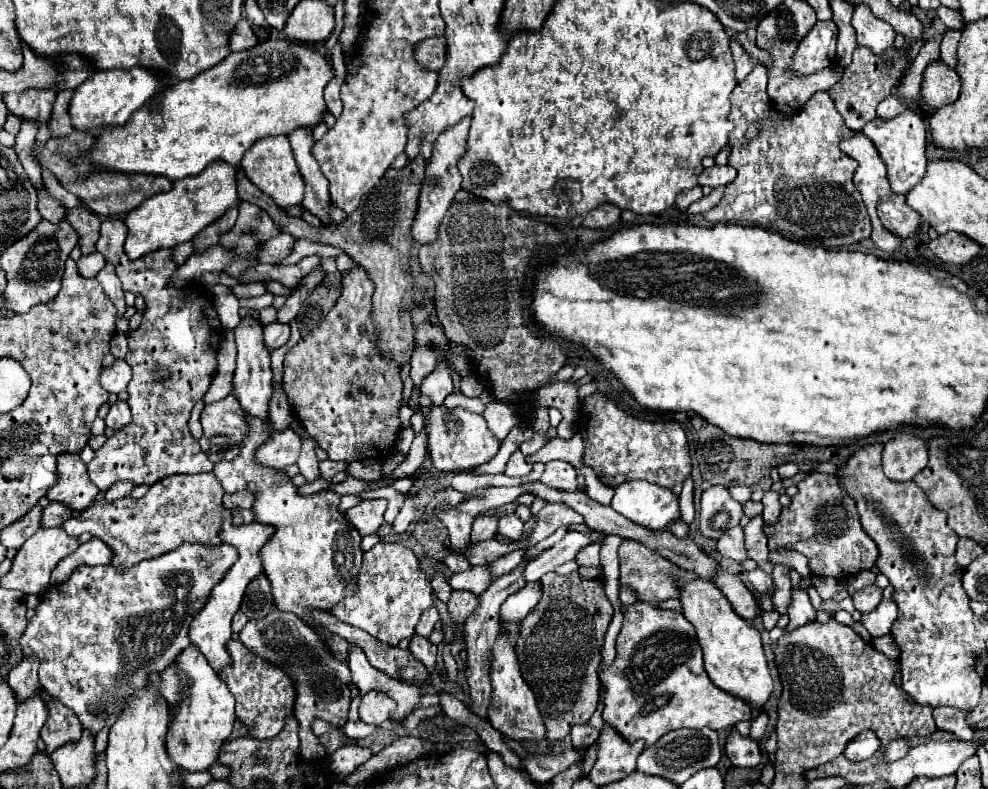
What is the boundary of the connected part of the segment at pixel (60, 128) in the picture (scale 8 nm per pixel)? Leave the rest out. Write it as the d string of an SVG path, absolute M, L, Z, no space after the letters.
M60 90L58 92L58 98L56 98L54 110L52 110L52 118L50 118L52 136L64 136L74 130L74 126L70 122L70 114L68 114L72 94L74 94L74 90Z

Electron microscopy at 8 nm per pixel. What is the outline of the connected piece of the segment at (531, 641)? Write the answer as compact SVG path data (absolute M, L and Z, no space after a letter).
M552 572L540 582L544 586L544 596L522 620L516 654L522 676L536 694L546 724L546 738L556 742L568 736L574 724L588 722L598 706L600 652L612 620L612 604L604 596L604 590L596 590L596 582L584 580L576 572L568 576Z

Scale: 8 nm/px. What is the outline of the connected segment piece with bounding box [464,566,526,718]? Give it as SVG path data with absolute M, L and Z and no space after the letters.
M524 566L520 568L514 568L512 572L496 578L488 590L480 596L480 608L476 610L476 614L468 616L468 622L464 624L466 628L466 648L468 648L468 668L466 668L466 678L468 678L468 684L470 684L470 696L472 696L472 706L470 710L476 712L478 716L486 718L486 710L488 710L488 704L490 704L490 692L492 692L492 686L490 686L490 680L488 680L488 672L490 672L490 648L492 648L492 642L498 634L498 624L500 624L500 606L502 602L518 592L522 586L526 586L526 580L524 580Z

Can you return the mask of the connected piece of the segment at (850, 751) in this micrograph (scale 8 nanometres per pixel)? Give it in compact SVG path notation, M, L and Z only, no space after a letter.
M862 732L858 734L856 738L852 738L852 742L848 742L848 746L844 748L844 756L848 760L854 760L854 762L862 762L862 760L868 760L876 754L880 746L880 740L876 738L876 734L872 732Z

